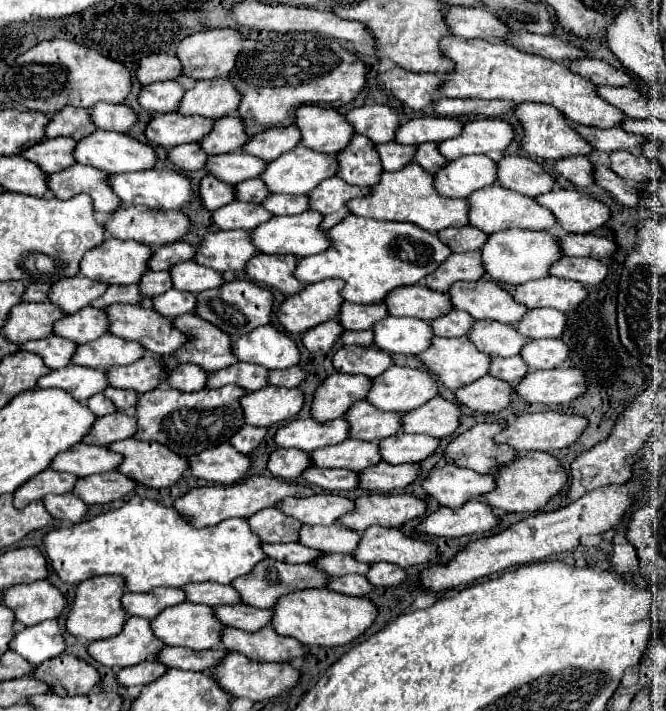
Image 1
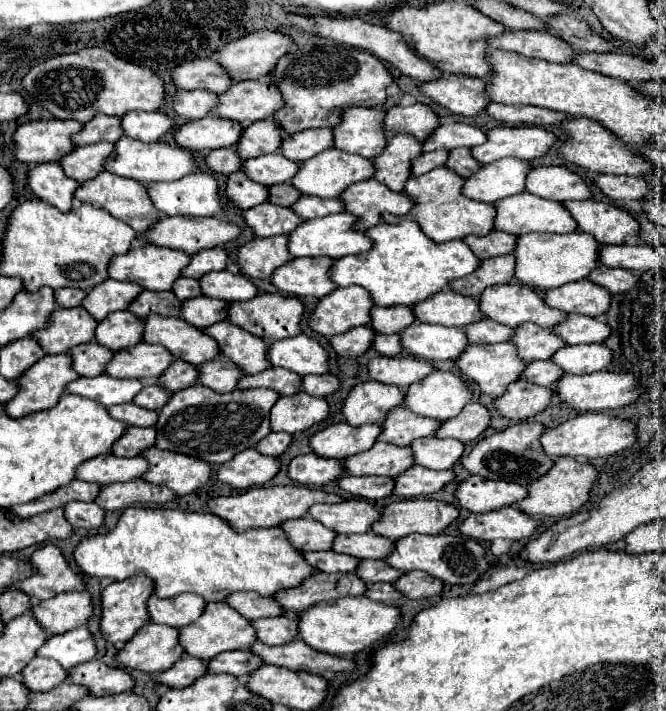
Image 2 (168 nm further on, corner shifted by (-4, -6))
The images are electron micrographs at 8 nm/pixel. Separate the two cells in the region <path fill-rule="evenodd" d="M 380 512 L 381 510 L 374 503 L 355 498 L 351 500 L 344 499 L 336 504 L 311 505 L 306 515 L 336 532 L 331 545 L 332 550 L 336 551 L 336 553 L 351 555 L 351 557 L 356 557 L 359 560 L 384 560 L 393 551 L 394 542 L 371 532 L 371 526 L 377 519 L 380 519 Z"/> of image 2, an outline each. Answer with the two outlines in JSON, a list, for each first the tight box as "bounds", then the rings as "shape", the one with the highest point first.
[{"bounds":[307,498,381,534],"shape":[[[359,498],[343,500],[336,504],[314,504],[309,507],[307,516],[332,529],[336,534],[359,534],[371,530],[371,526],[380,519],[381,510],[374,503]]]},{"bounds":[331,530,393,560],"shape":[[[371,530],[359,534],[336,534],[331,545],[336,553],[351,555],[359,560],[384,560],[393,547],[393,540],[375,535]]]}]

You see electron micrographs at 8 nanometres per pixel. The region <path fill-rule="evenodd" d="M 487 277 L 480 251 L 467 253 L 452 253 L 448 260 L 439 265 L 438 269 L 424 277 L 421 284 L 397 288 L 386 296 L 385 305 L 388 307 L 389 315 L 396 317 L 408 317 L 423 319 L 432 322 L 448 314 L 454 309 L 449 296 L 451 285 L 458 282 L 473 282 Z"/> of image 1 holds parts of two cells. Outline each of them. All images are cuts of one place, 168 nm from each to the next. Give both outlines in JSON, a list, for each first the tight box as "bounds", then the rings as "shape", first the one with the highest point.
[{"bounds":[421,251,487,294],"shape":[[[480,251],[452,253],[438,269],[424,277],[421,285],[449,294],[451,285],[458,282],[473,282],[487,277]]]},{"bounds":[385,284,454,322],"shape":[[[421,284],[394,289],[386,296],[385,305],[389,315],[428,322],[439,319],[454,309],[449,294]]]}]

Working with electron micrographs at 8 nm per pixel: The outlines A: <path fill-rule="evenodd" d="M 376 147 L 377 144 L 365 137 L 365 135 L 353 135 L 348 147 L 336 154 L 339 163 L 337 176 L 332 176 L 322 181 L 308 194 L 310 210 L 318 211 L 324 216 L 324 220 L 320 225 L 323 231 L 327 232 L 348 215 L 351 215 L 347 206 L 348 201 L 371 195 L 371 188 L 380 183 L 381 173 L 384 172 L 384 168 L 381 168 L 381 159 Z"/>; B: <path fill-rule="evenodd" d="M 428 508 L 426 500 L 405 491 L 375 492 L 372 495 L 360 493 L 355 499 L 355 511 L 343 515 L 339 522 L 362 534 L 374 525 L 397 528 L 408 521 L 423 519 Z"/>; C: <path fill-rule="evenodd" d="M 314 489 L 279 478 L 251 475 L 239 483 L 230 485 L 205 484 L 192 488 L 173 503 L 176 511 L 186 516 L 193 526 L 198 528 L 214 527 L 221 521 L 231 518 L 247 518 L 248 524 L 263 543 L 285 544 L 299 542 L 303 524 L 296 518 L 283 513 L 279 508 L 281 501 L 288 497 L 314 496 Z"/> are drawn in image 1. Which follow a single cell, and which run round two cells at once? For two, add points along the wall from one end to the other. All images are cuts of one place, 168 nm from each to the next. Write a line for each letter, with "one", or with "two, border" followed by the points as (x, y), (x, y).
A: two, border (337, 176), (340, 176), (349, 184), (368, 186), (370, 188)
B: one
C: two, border (278, 508), (276, 506), (267, 506), (247, 518)

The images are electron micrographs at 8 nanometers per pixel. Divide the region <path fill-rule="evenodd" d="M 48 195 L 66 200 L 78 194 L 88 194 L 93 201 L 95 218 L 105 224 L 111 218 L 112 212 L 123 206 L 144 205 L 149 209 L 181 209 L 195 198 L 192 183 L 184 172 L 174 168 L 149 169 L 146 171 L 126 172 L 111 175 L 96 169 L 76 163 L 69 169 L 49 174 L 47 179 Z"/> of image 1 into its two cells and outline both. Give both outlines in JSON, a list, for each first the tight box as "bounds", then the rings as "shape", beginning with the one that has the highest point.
[{"bounds":[48,163,123,224],"shape":[[[76,163],[69,169],[49,174],[48,195],[66,200],[78,194],[88,194],[93,201],[95,218],[105,224],[112,212],[123,207],[120,197],[109,188],[110,174]]]},{"bounds":[109,168,195,209],"shape":[[[174,168],[149,169],[111,175],[109,188],[120,197],[123,206],[144,205],[149,209],[181,209],[195,198],[192,183],[184,172]]]}]

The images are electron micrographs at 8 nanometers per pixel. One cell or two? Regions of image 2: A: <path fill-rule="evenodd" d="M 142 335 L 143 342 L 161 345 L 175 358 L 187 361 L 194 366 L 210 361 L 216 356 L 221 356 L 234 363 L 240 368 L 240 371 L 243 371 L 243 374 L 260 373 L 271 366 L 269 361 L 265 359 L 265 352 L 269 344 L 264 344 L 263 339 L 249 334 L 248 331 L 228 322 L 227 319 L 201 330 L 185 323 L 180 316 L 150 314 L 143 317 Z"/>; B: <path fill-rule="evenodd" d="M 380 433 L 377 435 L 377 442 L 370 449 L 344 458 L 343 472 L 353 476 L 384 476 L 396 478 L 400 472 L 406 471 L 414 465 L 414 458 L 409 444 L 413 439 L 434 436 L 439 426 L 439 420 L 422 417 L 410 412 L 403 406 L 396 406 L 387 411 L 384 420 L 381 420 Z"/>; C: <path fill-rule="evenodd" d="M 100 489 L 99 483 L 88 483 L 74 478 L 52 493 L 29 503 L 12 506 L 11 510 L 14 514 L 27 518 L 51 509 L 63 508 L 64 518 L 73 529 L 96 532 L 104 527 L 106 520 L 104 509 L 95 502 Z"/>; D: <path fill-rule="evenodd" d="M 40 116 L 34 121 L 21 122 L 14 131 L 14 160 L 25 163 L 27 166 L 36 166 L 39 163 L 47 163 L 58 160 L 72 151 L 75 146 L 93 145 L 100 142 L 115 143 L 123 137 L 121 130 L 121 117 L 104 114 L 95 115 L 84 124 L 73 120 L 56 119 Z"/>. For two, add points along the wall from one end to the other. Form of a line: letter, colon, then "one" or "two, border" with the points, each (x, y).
A: two, border (203, 330), (215, 342), (219, 355)
B: two, border (377, 442), (389, 442), (408, 447)
C: two, border (94, 501), (71, 500), (66, 502), (63, 508)
D: two, border (82, 124), (70, 138), (75, 145)

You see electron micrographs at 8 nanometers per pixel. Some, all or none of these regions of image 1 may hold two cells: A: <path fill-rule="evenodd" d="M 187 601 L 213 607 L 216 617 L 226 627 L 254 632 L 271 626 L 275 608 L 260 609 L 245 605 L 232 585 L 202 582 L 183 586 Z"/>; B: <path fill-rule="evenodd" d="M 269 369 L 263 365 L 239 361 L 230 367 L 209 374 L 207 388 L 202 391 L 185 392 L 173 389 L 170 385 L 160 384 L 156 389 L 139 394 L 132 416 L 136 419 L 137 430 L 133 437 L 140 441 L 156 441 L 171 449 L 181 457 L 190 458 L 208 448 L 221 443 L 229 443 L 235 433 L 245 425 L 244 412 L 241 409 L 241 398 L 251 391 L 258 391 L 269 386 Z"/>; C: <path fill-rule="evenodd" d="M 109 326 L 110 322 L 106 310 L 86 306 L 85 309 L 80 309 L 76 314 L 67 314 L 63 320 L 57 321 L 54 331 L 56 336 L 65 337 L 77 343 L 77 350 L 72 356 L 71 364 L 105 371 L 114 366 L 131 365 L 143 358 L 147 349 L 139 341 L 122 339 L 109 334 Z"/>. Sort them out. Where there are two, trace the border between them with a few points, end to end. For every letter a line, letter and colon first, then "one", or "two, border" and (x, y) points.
A: two, border (242, 604), (221, 604), (213, 607)
B: two, border (207, 388), (237, 384), (248, 392)
C: two, border (108, 334), (99, 336), (95, 340), (83, 342), (77, 346)

